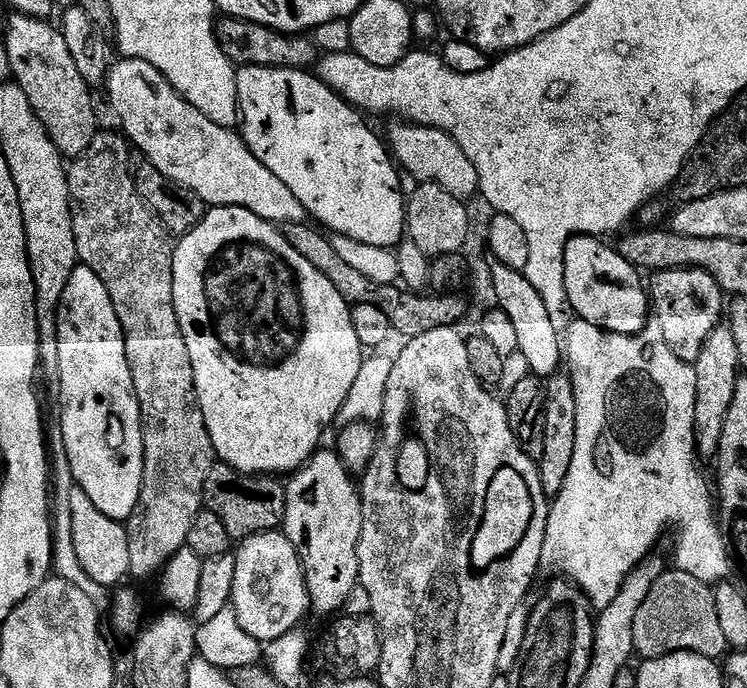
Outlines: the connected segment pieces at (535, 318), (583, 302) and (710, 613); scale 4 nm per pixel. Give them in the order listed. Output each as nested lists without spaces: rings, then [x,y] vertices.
[[[499,262],[493,263],[492,268],[493,286],[495,287],[495,293],[498,294],[496,307],[504,311],[507,317],[511,319],[518,337],[517,351],[525,356],[529,373],[541,378],[551,378],[557,375],[562,368],[562,336],[554,326],[554,322],[550,322],[550,314],[546,311],[546,306],[542,303],[542,297],[538,295],[538,290],[534,290],[534,286],[530,286],[530,282],[524,277],[523,272],[516,272],[510,266]]]
[[[571,236],[564,251],[564,281],[566,294],[570,298],[573,313],[579,319],[590,322],[590,326],[598,326],[604,332],[633,336],[642,331],[650,322],[650,297],[646,280],[641,269],[635,268],[622,254],[618,254],[611,243],[594,236]]]
[[[665,570],[658,582],[654,582],[650,594],[646,594],[646,602],[642,602],[638,615],[634,617],[634,646],[644,660],[675,652],[697,652],[719,661],[729,647],[726,634],[722,634],[718,608],[714,606],[713,589],[694,578],[694,574]]]

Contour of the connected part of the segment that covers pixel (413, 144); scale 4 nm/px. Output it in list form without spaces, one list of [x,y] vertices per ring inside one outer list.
[[[395,122],[388,128],[386,144],[401,169],[409,171],[420,184],[437,184],[446,194],[454,194],[454,198],[468,202],[480,191],[478,170],[474,170],[474,162],[466,158],[459,139],[455,135],[437,128],[423,128],[421,124],[411,122]]]

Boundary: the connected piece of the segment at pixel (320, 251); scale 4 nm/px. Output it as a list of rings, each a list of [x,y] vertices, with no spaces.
[[[311,223],[286,224],[283,225],[282,231],[290,246],[294,246],[294,250],[298,250],[298,254],[302,254],[302,258],[306,258],[310,266],[314,266],[314,270],[322,270],[322,274],[326,274],[326,278],[334,282],[334,290],[338,290],[338,294],[342,294],[342,298],[348,301],[349,305],[378,306],[378,310],[382,310],[386,318],[390,318],[393,333],[400,335],[401,332],[404,338],[421,336],[430,330],[453,327],[468,313],[469,301],[465,297],[463,300],[463,295],[460,294],[421,294],[409,292],[396,284],[370,282],[370,278],[364,277],[359,270],[352,269],[334,250],[331,239]]]

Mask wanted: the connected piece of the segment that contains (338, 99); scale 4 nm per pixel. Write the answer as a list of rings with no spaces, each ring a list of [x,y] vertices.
[[[253,64],[237,67],[236,89],[238,90],[236,101],[240,107],[238,128],[244,137],[246,146],[254,154],[254,158],[258,158],[258,162],[262,162],[262,166],[266,166],[266,170],[270,170],[274,174],[274,178],[280,179],[294,194],[294,198],[298,198],[298,202],[302,202],[302,206],[308,211],[309,217],[321,229],[338,236],[354,238],[354,242],[366,242],[366,246],[382,246],[383,248],[391,249],[395,249],[396,245],[405,239],[406,197],[399,190],[399,171],[397,165],[394,163],[385,141],[381,137],[380,140],[376,137],[375,130],[363,120],[365,117],[357,109],[353,108],[343,96],[338,95],[333,88],[327,88],[320,81],[319,75],[313,74],[311,71],[298,68],[263,68]]]

